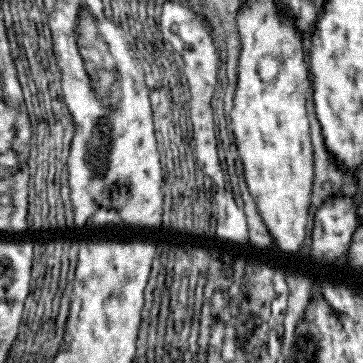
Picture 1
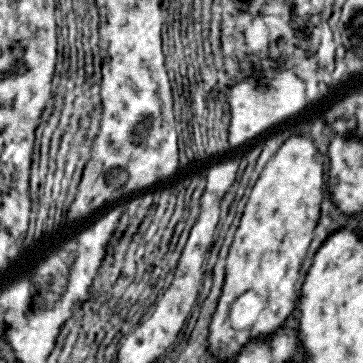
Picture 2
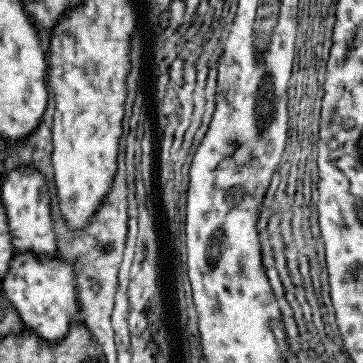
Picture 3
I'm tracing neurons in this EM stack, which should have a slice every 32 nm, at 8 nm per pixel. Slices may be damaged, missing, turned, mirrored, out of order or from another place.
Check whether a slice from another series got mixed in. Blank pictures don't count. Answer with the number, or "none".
none

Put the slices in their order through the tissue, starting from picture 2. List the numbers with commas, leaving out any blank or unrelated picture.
2, 1, 3

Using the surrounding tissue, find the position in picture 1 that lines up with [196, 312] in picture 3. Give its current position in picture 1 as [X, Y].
[147, 291]

